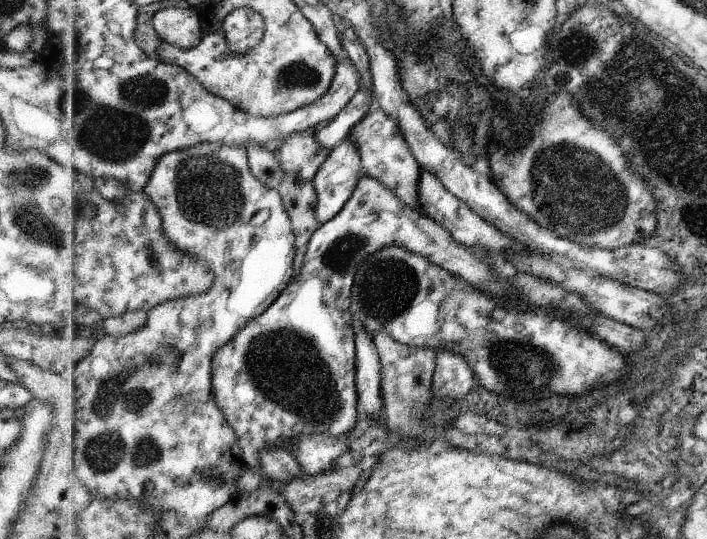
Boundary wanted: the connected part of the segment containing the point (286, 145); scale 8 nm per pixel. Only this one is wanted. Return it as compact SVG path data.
M298 134L288 137L275 150L280 168L294 172L301 179L313 181L318 168L328 156L330 150L322 148L315 140L315 135Z

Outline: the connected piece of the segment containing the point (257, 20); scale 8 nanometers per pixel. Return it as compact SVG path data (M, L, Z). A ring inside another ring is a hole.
M250 8L236 9L226 18L226 34L230 34L230 44L236 50L246 53L258 48L264 40L266 20Z

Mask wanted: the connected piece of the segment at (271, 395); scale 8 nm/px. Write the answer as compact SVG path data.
M362 174L358 184L342 206L340 212L321 224L310 241L305 263L301 272L289 283L289 288L272 305L272 308L248 323L236 334L213 360L214 394L218 406L237 430L245 461L258 470L263 470L260 454L267 449L288 447L304 434L323 433L330 436L346 436L356 424L356 366L354 366L354 330L350 310L350 288L358 265L366 257L372 256L389 246L402 247L414 254L429 258L430 262L441 266L456 277L464 278L472 288L484 296L492 296L514 306L514 288L509 278L496 280L492 268L474 254L466 250L450 231L433 218L428 218L418 209L408 206L392 189L378 179Z

